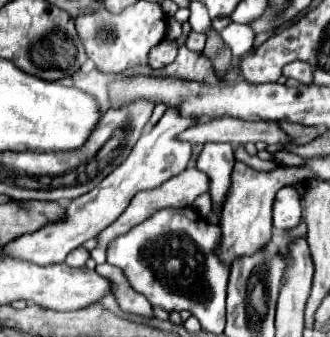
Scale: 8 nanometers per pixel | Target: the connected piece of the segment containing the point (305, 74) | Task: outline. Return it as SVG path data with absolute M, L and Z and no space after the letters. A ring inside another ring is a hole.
M293 61L289 65L283 67L283 75L285 77L293 77L299 83L311 83L311 67L305 61Z

